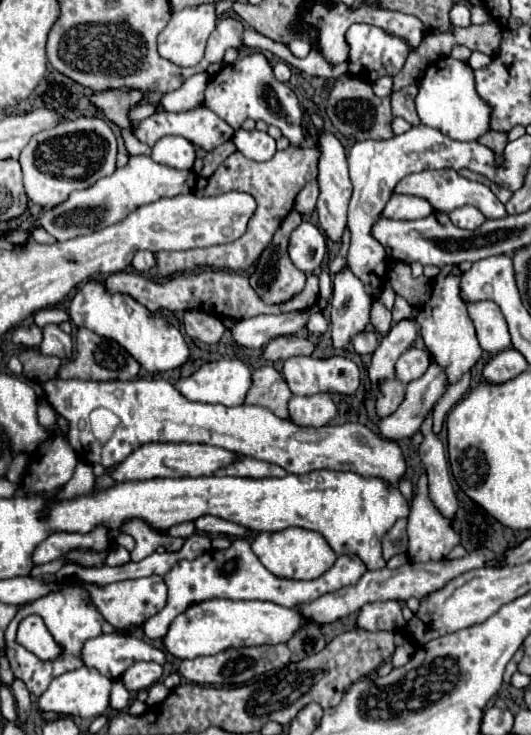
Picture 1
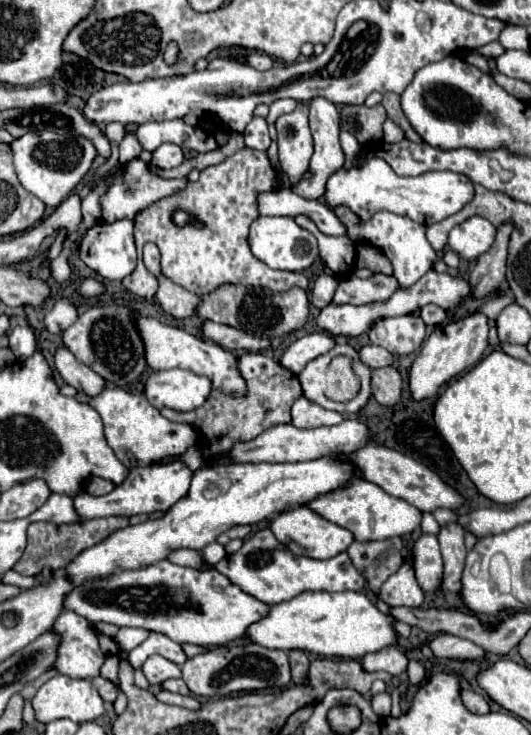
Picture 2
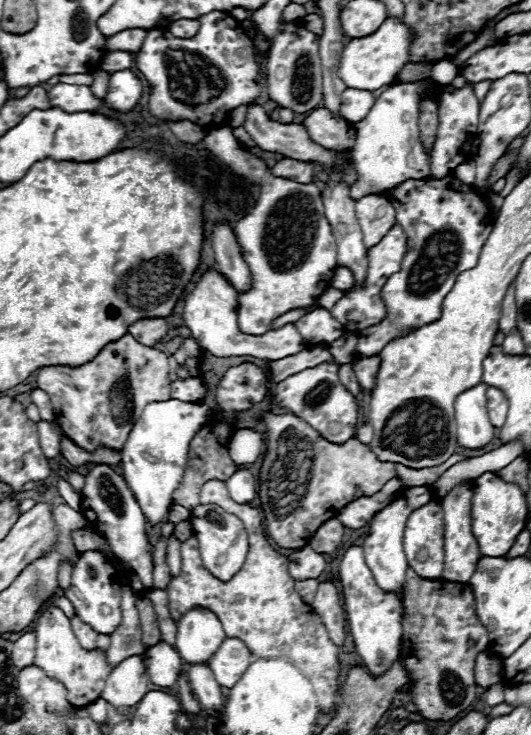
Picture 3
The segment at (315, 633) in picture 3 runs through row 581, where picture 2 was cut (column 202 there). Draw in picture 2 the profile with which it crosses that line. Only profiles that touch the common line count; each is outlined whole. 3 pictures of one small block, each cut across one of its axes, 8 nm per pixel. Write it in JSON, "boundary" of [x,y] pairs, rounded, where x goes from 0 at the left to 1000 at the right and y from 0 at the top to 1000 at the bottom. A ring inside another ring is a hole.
{"boundary":[[[456,201],[448,207],[441,207],[433,215],[426,215],[422,220],[407,223],[407,226],[392,226],[377,234],[377,245],[373,248],[354,248],[350,259],[324,264],[316,269],[305,269],[298,275],[290,275],[286,280],[271,283],[264,291],[256,291],[252,297],[252,324],[256,324],[256,337],[260,343],[267,343],[275,329],[290,329],[301,337],[301,365],[305,373],[313,378],[320,378],[328,386],[347,389],[358,397],[369,400],[392,400],[403,392],[418,389],[418,386],[460,386],[460,389],[493,389],[493,392],[508,392],[516,397],[535,397],[550,389],[565,389],[565,392],[580,392],[580,378],[573,373],[561,370],[527,370],[516,365],[505,365],[497,356],[490,356],[471,335],[467,335],[467,313],[471,305],[490,294],[486,291],[486,264],[493,261],[512,261],[527,256],[527,245],[524,245],[524,234],[512,229],[508,215],[501,207],[486,207],[475,201]],[[331,283],[347,283],[362,291],[369,291],[380,302],[384,310],[365,310],[365,307],[347,307],[347,310],[331,310],[324,305],[324,288]]]}

